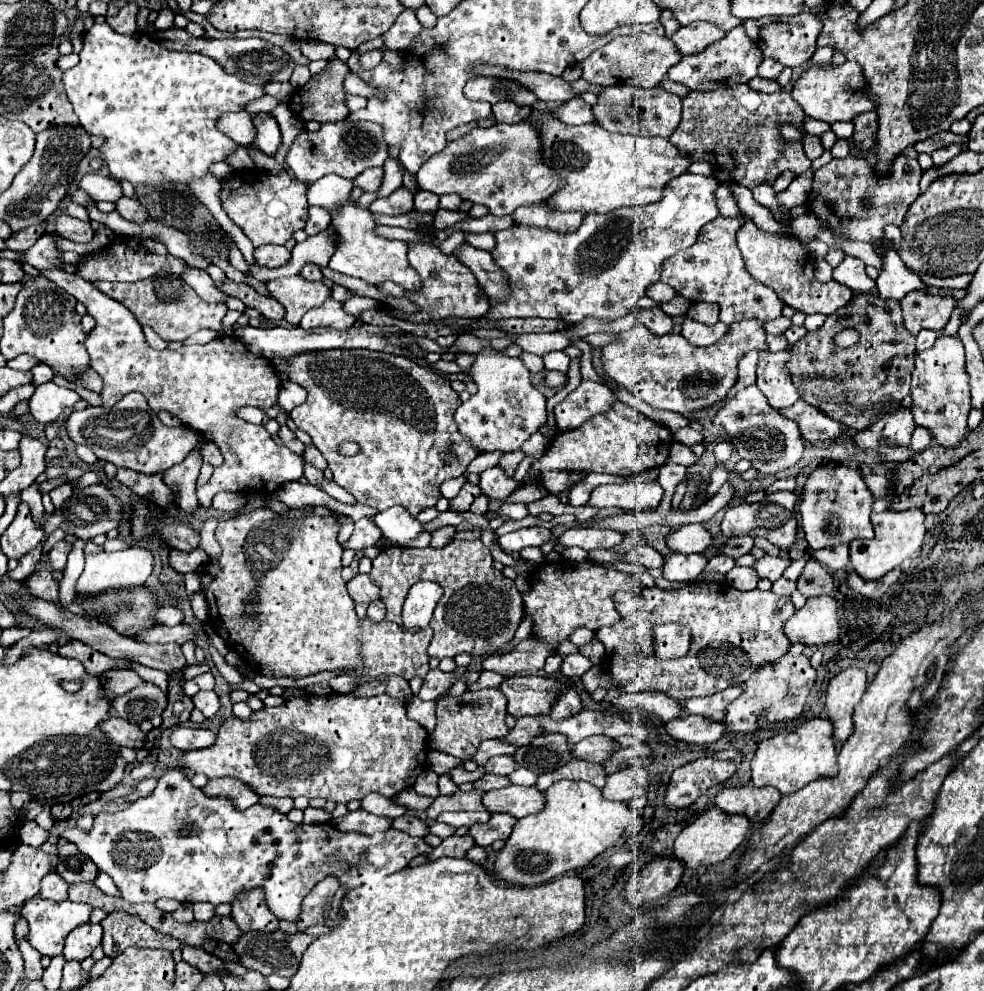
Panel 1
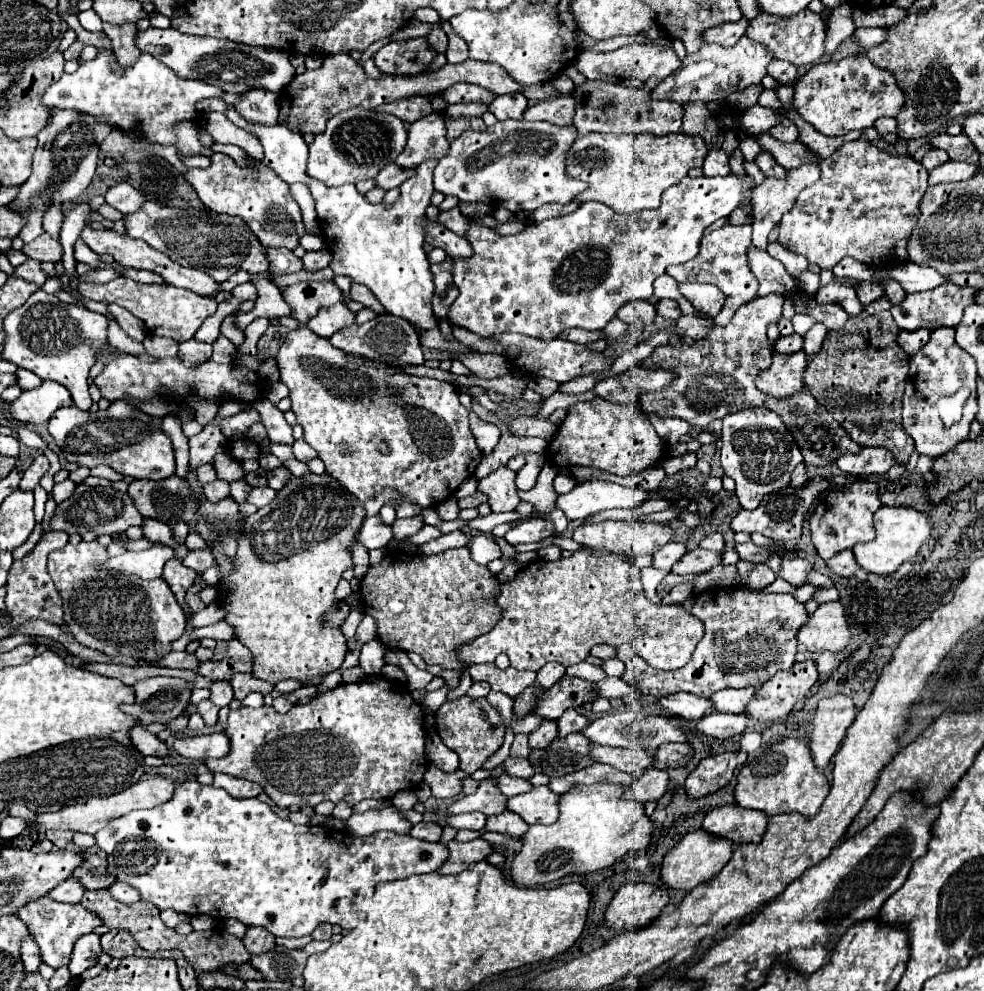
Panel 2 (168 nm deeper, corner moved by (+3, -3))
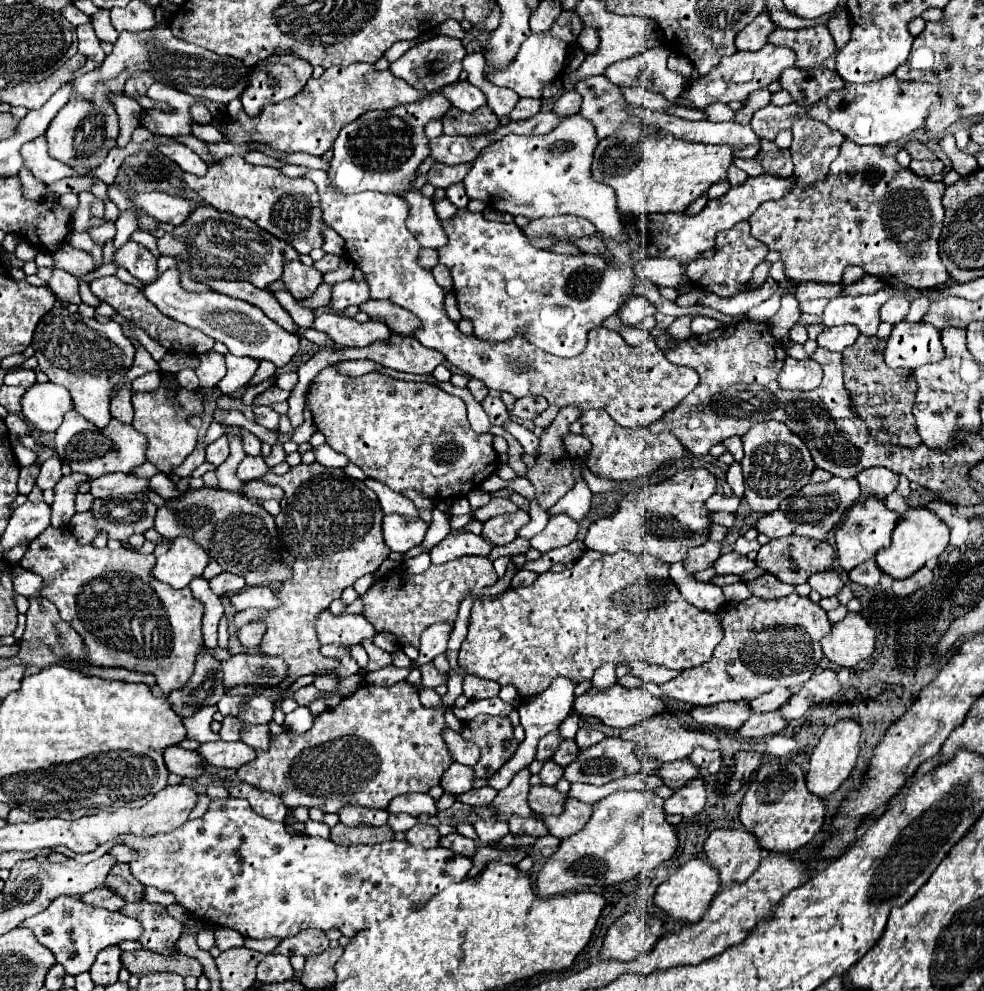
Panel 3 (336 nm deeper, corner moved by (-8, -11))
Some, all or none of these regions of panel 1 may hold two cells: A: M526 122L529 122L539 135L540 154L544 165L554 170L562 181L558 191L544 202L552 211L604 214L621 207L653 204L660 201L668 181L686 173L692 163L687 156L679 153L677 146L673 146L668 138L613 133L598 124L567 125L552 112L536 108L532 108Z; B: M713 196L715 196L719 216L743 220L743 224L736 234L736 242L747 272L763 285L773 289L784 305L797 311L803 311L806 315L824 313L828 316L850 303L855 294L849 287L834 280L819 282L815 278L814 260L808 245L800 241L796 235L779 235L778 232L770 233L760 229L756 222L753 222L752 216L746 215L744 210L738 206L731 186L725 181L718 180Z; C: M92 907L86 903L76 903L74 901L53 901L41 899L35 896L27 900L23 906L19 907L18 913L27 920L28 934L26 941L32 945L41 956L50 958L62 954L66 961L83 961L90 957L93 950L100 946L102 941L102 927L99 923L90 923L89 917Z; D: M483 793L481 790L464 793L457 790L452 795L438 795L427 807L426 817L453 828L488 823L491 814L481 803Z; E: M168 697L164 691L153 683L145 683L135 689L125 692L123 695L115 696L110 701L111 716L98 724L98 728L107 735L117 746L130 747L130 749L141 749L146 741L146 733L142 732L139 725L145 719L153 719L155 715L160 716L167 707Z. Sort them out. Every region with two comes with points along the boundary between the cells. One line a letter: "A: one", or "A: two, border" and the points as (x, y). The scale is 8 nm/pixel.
A: one
B: one
C: two, border (88, 922), (79, 924), (65, 937), (62, 953)
D: two, border (484, 810), (447, 810), (443, 811), (436, 819)
E: two, border (111, 714), (125, 718), (138, 726)

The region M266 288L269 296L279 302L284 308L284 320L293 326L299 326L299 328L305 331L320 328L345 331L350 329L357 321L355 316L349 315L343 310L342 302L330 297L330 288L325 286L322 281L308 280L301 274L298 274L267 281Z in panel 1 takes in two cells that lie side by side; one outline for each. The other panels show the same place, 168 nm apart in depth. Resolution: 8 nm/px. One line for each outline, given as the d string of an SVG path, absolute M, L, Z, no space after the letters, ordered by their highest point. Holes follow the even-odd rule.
M301 274L273 279L266 283L267 291L284 308L284 320L298 326L309 309L322 305L331 291L322 281L305 279Z
M329 296L322 305L309 309L298 324L299 328L305 331L312 329L336 329L337 331L345 331L357 321L353 315L349 315L343 310L342 302L336 301Z

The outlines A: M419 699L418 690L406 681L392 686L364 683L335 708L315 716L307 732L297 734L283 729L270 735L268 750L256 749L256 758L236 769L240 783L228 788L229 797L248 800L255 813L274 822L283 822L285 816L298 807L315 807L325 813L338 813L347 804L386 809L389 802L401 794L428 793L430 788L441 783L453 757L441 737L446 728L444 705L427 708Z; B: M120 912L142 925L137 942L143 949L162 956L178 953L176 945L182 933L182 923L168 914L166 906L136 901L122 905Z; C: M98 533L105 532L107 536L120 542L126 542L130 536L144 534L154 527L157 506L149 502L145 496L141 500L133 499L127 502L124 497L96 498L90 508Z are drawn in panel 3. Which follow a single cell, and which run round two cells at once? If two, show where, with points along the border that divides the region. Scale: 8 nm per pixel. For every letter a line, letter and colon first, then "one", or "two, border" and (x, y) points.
A: two, border (240, 783), (245, 782), (264, 791), (277, 794), (284, 805), (290, 810)
B: one
C: one

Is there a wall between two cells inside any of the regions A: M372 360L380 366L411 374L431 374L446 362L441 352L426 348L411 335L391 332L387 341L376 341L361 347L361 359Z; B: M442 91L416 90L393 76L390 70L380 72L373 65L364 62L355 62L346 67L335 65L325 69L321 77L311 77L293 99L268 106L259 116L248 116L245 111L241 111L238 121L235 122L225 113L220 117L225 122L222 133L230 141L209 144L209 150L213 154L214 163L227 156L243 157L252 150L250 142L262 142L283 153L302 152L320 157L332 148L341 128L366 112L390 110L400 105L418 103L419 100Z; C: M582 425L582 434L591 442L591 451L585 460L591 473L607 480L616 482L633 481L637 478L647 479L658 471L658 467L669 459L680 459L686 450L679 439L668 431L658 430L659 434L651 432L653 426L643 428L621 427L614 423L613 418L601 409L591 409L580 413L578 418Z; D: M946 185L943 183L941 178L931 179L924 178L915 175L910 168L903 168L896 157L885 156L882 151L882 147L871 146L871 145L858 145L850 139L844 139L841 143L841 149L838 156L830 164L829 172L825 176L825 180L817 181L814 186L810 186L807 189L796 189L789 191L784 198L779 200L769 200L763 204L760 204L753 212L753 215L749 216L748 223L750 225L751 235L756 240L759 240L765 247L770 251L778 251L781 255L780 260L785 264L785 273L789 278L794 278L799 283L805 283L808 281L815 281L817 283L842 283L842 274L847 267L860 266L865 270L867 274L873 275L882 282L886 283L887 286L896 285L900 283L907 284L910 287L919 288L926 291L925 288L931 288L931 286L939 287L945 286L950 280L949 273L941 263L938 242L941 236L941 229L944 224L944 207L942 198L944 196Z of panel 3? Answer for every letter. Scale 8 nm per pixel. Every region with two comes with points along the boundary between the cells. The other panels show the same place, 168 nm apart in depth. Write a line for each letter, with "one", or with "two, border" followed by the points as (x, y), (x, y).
A: one
B: one
C: one
D: one

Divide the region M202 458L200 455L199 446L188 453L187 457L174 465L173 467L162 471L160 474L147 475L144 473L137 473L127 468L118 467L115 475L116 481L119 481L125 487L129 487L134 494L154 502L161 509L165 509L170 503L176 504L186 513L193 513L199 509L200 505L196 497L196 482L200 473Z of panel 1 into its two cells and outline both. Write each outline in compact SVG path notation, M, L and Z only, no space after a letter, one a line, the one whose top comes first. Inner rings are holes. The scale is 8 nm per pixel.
M195 446L195 449L188 453L181 463L160 473L163 482L173 493L173 503L186 513L196 512L200 507L196 497L196 482L201 464L200 448Z
M118 467L115 478L125 487L129 487L134 494L149 499L150 502L154 502L161 509L165 509L170 503L174 502L173 493L163 482L160 474L147 475Z

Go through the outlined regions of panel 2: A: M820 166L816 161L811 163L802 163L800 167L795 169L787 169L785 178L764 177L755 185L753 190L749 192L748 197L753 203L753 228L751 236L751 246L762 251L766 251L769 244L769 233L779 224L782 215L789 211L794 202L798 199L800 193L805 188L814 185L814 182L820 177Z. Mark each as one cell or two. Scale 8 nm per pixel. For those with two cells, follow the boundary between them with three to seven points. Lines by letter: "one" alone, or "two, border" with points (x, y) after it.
A: one

